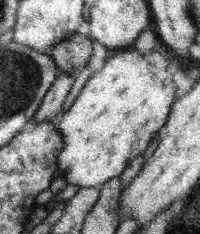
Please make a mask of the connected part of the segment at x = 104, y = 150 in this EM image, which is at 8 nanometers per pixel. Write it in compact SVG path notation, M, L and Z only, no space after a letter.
M128 47L109 53L104 67L94 74L55 126L63 135L63 149L57 153L59 176L79 188L97 188L119 175L148 143L158 135L176 99L173 81L179 62L159 50L146 55Z

